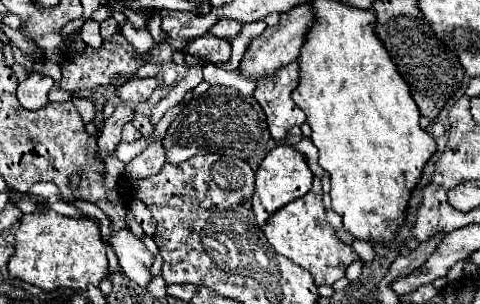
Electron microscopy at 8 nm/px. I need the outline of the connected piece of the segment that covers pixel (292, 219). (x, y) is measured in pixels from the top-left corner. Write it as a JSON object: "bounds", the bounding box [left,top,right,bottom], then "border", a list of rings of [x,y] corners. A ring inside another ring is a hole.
{"bounds":[263,178,359,286],"border":[[[315,178],[315,186],[303,198],[293,200],[291,204],[283,206],[281,210],[277,210],[269,218],[269,222],[263,226],[263,232],[265,232],[265,236],[269,240],[269,244],[279,254],[283,254],[285,258],[293,260],[301,268],[309,270],[317,286],[323,286],[323,284],[333,286],[341,276],[345,276],[347,266],[351,262],[355,262],[359,256],[349,246],[353,243],[353,236],[343,228],[341,216],[332,209],[328,209],[326,212],[327,218],[325,218],[325,208],[323,208],[321,196],[323,196],[321,180]],[[337,234],[339,234],[339,238],[343,242],[337,238]]]}

